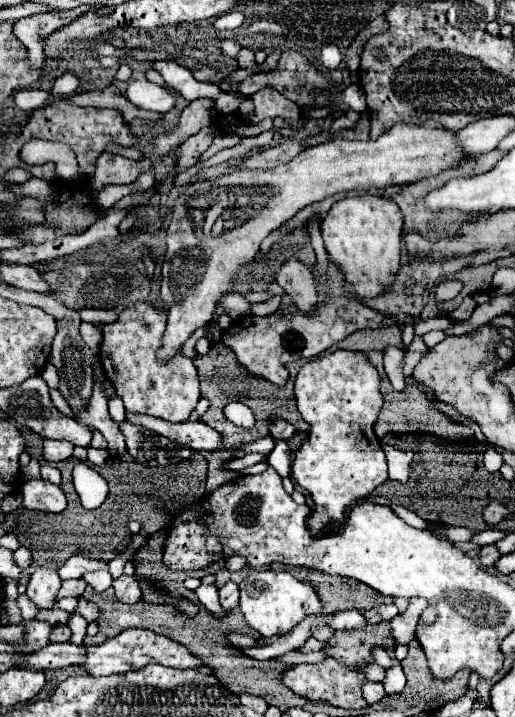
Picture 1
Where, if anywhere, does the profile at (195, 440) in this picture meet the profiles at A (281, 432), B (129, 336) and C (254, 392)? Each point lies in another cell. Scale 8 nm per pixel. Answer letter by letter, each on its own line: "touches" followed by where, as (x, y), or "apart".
A: apart
B: touches (157, 417)
C: touches (216, 431)

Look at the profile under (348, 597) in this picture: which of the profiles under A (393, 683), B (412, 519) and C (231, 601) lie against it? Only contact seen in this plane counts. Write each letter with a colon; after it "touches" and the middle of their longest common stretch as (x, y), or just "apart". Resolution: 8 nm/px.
A: apart
B: apart
C: apart

